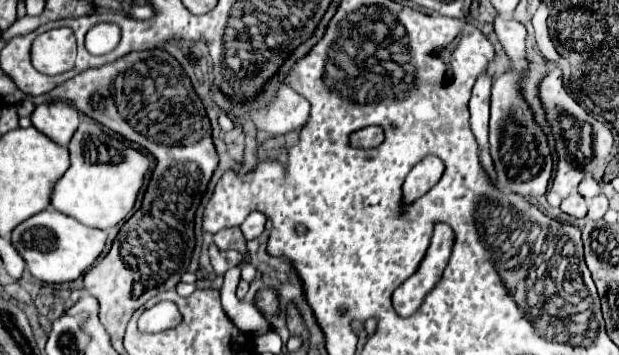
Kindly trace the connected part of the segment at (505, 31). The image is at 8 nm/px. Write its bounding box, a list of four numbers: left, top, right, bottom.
[490,18,552,198]

